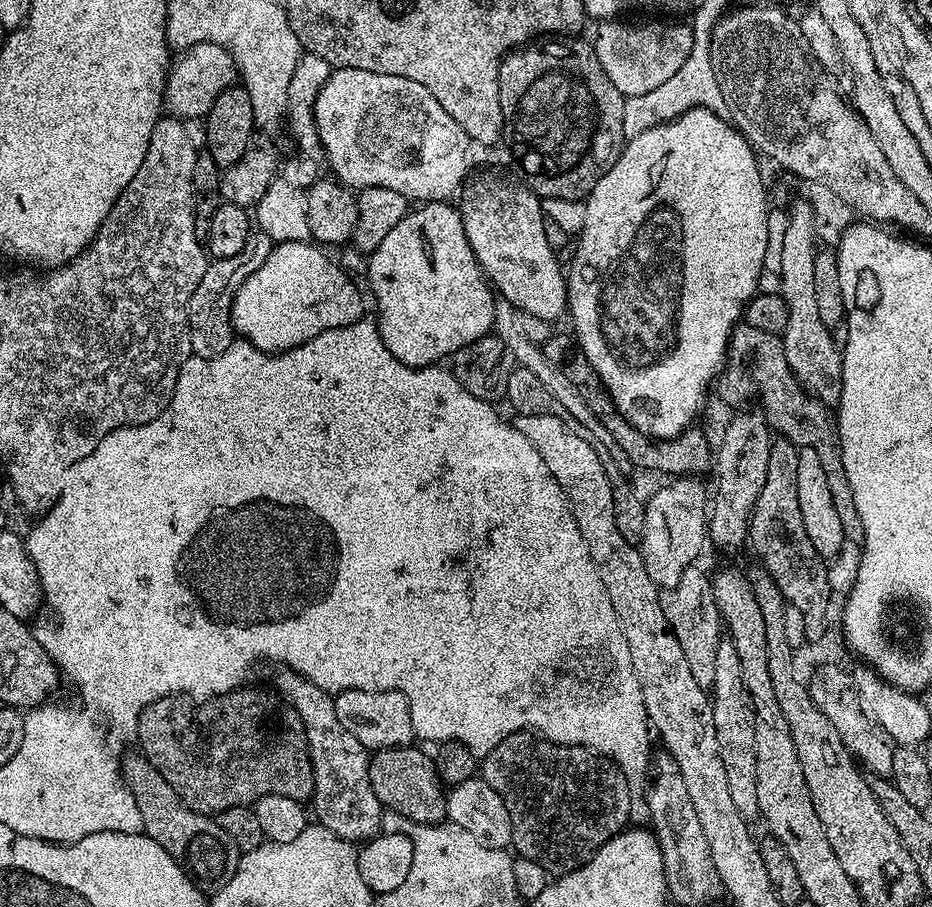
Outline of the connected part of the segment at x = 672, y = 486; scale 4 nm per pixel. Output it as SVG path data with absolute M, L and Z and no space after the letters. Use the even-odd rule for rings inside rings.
M668 482L652 497L647 497L644 505L646 522L644 534L638 541L640 556L646 566L646 574L663 590L673 588L684 577L684 572L693 563L692 560L706 546L709 517L706 509L710 504L710 488L704 484L692 482Z

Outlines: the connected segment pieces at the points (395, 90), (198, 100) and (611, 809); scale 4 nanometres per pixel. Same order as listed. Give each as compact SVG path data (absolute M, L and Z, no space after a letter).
M337 68L326 82L326 86L322 86L322 94L318 94L318 102L314 106L314 114L316 115L323 159L328 159L328 164L332 167L333 172L331 175L345 188L359 190L386 186L386 190L398 190L398 194L402 194L410 202L444 202L460 192L461 184L464 183L465 177L470 172L470 167L468 167L470 141L462 130L462 126L458 126L458 122L454 122L454 118L450 118L450 114L446 114L446 110L442 110L442 106L438 106L438 98L434 98L434 94L430 94L430 90L426 90L426 86L421 86L418 82L410 82L410 78L398 78L394 74L374 74L370 70Z
M195 44L177 56L180 57L171 61L168 78L164 81L164 103L173 117L184 122L196 122L207 116L218 94L237 83L238 69L231 54L217 44Z
M532 730L515 732L506 738L502 738L502 742L498 742L498 746L494 746L494 750L490 750L488 755L483 757L482 778L494 790L498 790L502 802L506 802L506 810L510 810L510 822L512 823L511 847L516 848L515 855L538 863L553 877L564 876L568 872L578 870L602 845L610 842L610 838L614 838L619 832L623 832L630 824L628 815L632 812L634 794L630 790L628 779L622 774L620 765L615 764L608 757L600 755L599 752L593 752L591 748L579 748L576 744L555 744L553 740L546 740Z

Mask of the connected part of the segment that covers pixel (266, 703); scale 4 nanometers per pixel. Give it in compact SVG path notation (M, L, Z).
M241 686L235 692L223 692L220 696L209 696L207 698L197 698L183 694L163 696L160 700L155 700L154 703L146 706L144 712L140 715L140 721L136 723L135 739L140 740L141 749L139 748L139 751L144 759L151 762L154 770L158 770L158 774L162 774L162 778L166 778L166 782L170 782L170 786L174 786L174 794L178 794L178 798L187 808L200 812L204 816L215 817L217 814L225 812L227 808L252 806L255 805L256 801L266 798L270 794L282 794L282 798L294 798L301 802L308 802L312 799L314 770L310 762L306 726L302 726L302 718L298 714L298 710L294 710L294 706L289 704L279 691L267 692L264 688L248 687Z

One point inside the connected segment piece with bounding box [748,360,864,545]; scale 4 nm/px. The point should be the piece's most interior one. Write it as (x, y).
(791, 412)

